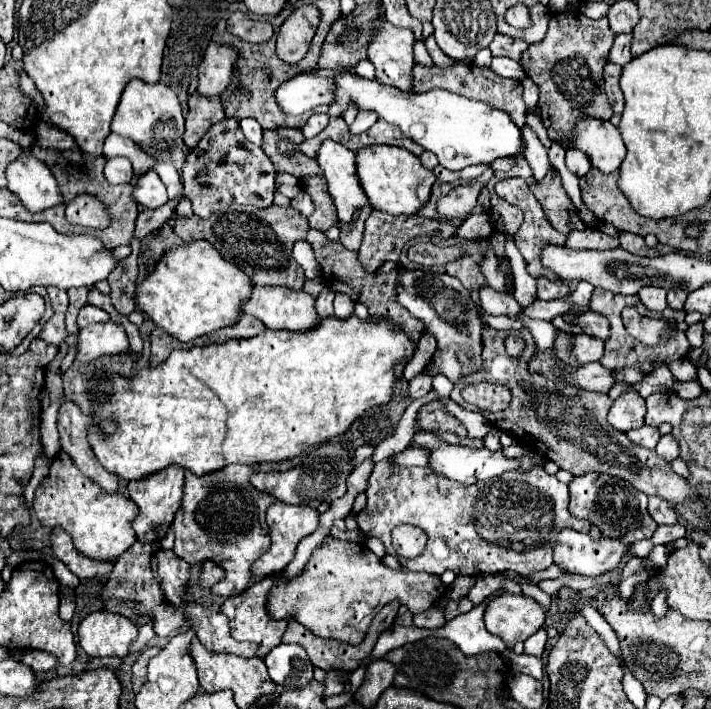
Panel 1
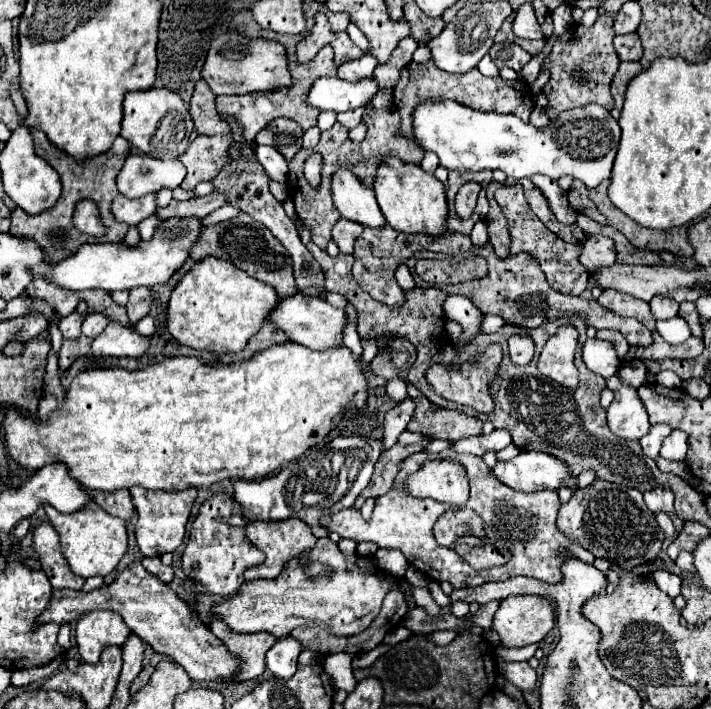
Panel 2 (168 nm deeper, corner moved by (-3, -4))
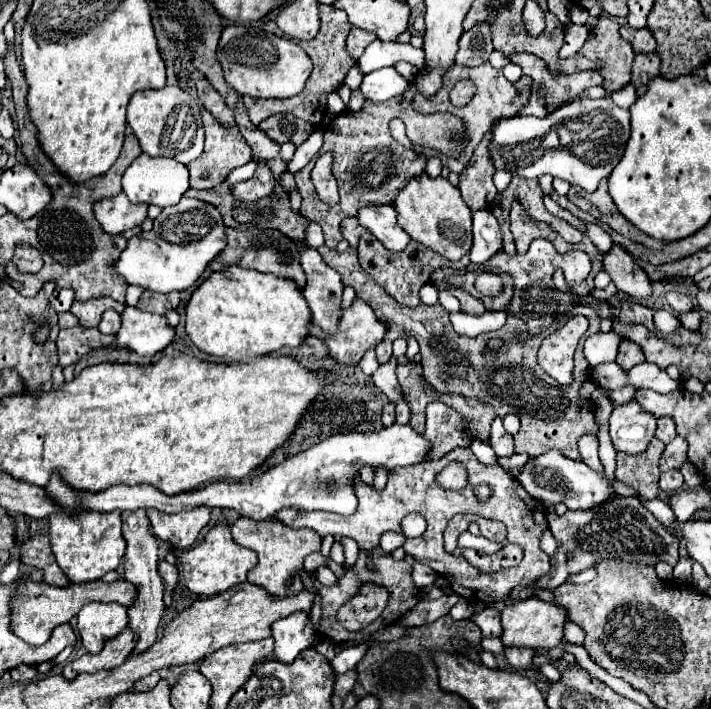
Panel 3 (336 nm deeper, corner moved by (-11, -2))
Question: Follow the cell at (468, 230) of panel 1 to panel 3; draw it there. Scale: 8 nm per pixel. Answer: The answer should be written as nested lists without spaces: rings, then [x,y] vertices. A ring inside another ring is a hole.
[[[478,210],[474,218],[474,244],[470,248],[470,260],[484,264],[490,256],[502,250],[502,232],[490,210]]]

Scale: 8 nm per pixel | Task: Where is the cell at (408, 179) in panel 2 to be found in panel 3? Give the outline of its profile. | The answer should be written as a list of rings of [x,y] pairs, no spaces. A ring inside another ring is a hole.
[[[426,172],[410,178],[408,184],[398,192],[394,200],[400,226],[410,234],[412,240],[436,250],[448,260],[460,260],[470,252],[472,246],[472,212],[460,198],[460,190],[446,178],[430,178]]]

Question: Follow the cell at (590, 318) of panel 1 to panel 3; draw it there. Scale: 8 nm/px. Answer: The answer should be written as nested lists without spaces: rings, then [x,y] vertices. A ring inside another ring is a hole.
[[[622,338],[622,340],[620,340],[620,350],[618,350],[616,362],[618,362],[624,370],[628,370],[628,368],[632,368],[632,366],[636,366],[636,364],[640,364],[640,362],[644,362],[642,348],[640,348],[638,344],[634,344],[632,340]]]

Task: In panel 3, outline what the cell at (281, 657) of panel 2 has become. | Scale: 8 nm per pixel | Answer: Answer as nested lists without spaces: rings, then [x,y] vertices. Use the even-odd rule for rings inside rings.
[[[294,612],[288,618],[276,620],[272,624],[272,636],[276,642],[274,654],[284,664],[292,664],[302,650],[316,642],[316,632],[306,612]]]

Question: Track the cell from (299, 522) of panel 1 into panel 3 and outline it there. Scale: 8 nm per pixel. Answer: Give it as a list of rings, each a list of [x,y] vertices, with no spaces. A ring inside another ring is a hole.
[[[238,518],[230,530],[232,530],[232,538],[238,544],[256,550],[258,554],[258,564],[248,572],[248,582],[264,586],[276,596],[292,596],[304,588],[302,580],[296,576],[296,570],[302,568],[302,562],[310,552],[320,552],[322,538],[314,530],[290,528],[284,526],[280,520],[252,522],[248,518]]]

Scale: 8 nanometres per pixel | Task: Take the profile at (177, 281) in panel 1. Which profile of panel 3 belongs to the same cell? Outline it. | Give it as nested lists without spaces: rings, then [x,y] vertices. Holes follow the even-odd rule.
[[[228,266],[220,272],[212,272],[192,294],[186,304],[186,334],[188,338],[206,354],[242,362],[252,356],[260,356],[266,352],[274,352],[280,346],[300,346],[300,342],[308,336],[308,322],[312,314],[300,290],[292,280],[284,280],[270,274],[260,274],[258,270],[248,270],[240,266]]]

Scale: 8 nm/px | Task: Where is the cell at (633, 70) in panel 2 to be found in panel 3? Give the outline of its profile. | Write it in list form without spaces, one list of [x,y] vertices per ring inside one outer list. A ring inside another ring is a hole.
[[[656,52],[636,56],[632,68],[632,80],[630,80],[630,84],[636,88],[636,96],[642,96],[646,92],[646,84],[660,74],[658,68],[660,68],[660,58],[656,56]]]

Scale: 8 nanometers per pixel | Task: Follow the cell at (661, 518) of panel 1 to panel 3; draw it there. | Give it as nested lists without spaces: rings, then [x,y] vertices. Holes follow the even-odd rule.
[[[670,470],[670,472],[660,474],[660,490],[664,494],[674,494],[682,486],[684,486],[684,478],[682,478],[680,470]]]

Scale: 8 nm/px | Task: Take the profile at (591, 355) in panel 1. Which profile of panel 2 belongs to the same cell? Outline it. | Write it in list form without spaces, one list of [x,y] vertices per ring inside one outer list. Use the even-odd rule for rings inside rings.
[[[588,338],[584,342],[582,360],[588,366],[588,370],[600,374],[602,378],[614,376],[620,368],[620,360],[618,360],[612,344],[608,344],[606,340],[598,340],[598,338]]]

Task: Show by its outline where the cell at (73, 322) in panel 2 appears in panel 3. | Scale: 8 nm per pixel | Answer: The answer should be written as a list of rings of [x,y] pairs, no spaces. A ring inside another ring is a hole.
[[[94,298],[94,300],[86,300],[86,302],[74,302],[70,312],[78,318],[80,326],[84,328],[94,328],[98,326],[102,312],[104,310],[116,310],[116,312],[124,312],[124,306],[112,298]]]

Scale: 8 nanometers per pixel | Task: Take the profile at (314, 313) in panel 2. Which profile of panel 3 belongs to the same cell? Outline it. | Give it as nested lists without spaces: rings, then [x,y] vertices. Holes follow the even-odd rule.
[[[356,298],[348,310],[342,310],[338,330],[334,334],[320,330],[316,324],[310,324],[308,330],[312,336],[322,338],[338,364],[352,366],[358,364],[368,348],[374,348],[382,340],[386,326],[364,300]]]

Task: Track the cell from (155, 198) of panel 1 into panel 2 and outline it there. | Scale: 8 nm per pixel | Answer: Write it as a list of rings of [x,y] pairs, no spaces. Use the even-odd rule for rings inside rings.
[[[116,196],[110,206],[110,212],[116,218],[116,222],[136,226],[138,222],[142,222],[144,218],[148,218],[156,212],[156,202],[154,202],[154,196],[144,196],[144,198],[136,198],[136,200]]]

